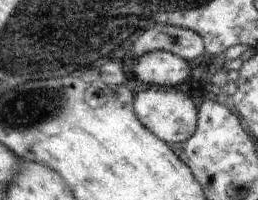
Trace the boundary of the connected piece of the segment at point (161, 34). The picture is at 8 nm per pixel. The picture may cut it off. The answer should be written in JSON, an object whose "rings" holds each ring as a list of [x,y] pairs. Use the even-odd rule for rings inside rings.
{"rings":[[[163,24],[144,30],[134,41],[130,52],[134,60],[139,59],[145,53],[157,50],[172,52],[173,55],[178,55],[181,59],[190,62],[205,53],[201,36],[198,33],[179,26]]]}

